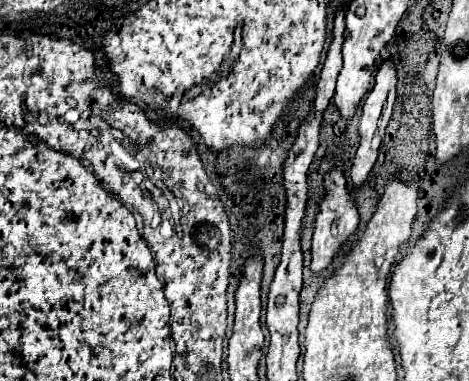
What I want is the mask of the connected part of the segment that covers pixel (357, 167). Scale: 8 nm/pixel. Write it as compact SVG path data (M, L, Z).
M384 60L382 66L378 68L378 74L376 74L376 84L372 88L372 92L366 96L364 100L364 106L362 106L362 118L360 118L360 146L358 146L358 152L356 152L356 158L354 158L354 164L352 164L352 182L354 186L360 186L368 172L372 170L374 162L376 162L376 156L378 156L378 148L382 144L382 138L384 138L384 130L386 130L386 124L390 120L390 114L392 114L392 106L394 106L394 98L396 98L396 68L394 68L394 62L392 60Z

